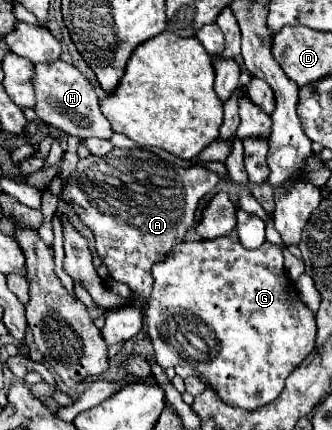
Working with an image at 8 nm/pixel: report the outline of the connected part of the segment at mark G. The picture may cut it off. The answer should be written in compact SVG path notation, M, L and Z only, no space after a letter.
M232 230L220 240L182 242L168 254L168 260L152 268L154 288L144 310L148 334L156 362L162 368L188 364L202 372L216 388L218 396L244 410L256 410L278 398L290 372L314 350L316 320L298 298L284 272L282 248L264 242L256 250L246 250Z

